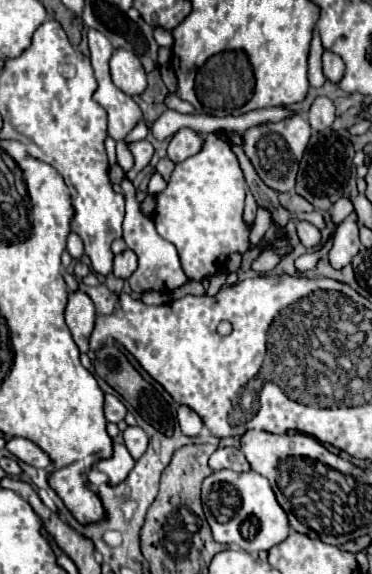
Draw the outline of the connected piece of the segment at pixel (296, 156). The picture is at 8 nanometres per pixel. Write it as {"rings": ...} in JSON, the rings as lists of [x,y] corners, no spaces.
{"rings":[[[293,114],[281,122],[265,122],[265,124],[247,128],[245,132],[241,132],[241,140],[243,140],[241,148],[251,160],[251,164],[255,166],[261,180],[269,188],[277,192],[291,192],[295,190],[295,176],[299,170],[299,160],[305,152],[309,136],[311,136],[311,130],[309,130],[307,120],[299,114]]]}

